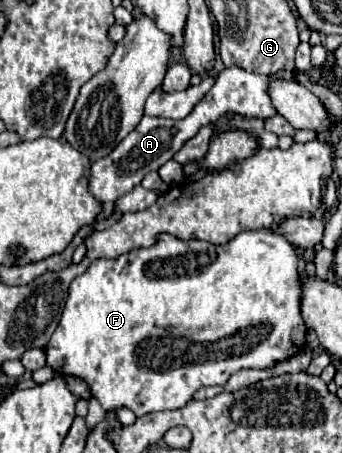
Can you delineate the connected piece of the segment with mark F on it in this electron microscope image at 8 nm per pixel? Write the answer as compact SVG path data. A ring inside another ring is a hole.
M272 228L244 230L224 246L216 246L202 240L182 242L178 238L170 238L170 234L162 234L162 238L158 238L158 242L150 250L134 250L130 254L122 254L122 258L116 260L94 260L82 276L74 278L68 290L66 308L62 312L58 328L52 334L50 342L46 344L46 364L62 376L74 376L84 380L90 386L92 396L102 404L106 412L130 408L136 416L144 416L158 410L182 408L186 402L192 400L192 394L202 386L216 386L216 384L224 386L226 380L242 368L270 368L282 360L292 358L304 348L306 326L300 310L302 290L298 286L298 280L300 278L298 278L296 250L280 232Z

